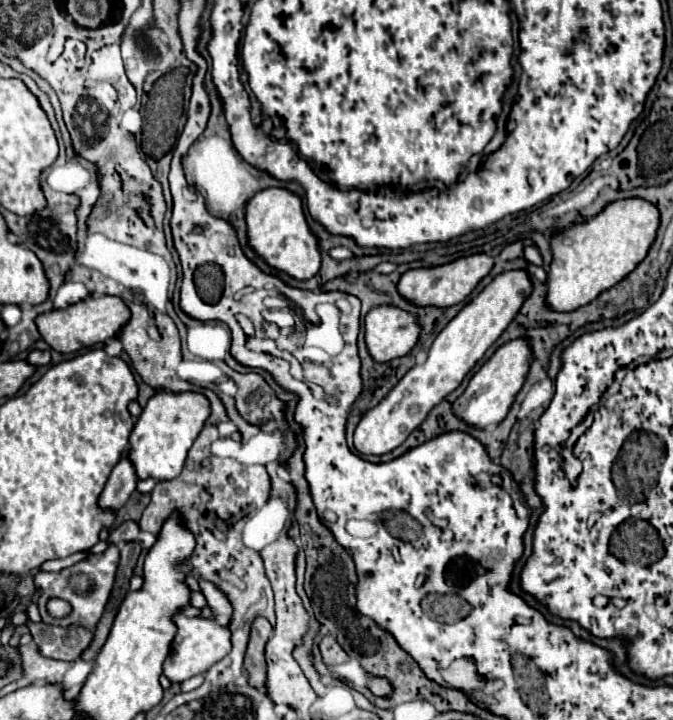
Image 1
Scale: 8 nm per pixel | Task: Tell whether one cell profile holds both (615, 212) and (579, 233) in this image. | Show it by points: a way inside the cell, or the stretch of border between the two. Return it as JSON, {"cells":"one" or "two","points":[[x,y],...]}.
{"cells":"one","points":[[601,227]]}

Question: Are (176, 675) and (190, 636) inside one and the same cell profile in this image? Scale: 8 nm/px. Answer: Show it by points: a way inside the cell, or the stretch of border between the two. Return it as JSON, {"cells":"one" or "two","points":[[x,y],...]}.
{"cells":"one","points":[[183,656]]}

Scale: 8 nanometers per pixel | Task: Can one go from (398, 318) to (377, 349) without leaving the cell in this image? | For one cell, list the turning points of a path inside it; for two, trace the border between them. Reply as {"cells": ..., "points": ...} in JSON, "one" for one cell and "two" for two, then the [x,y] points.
{"cells":"one","points":[[389,333]]}

